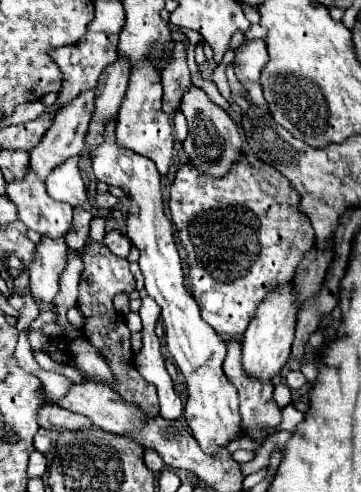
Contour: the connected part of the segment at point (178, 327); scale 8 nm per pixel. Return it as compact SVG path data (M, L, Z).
M113 121L105 129L105 141L93 149L91 163L97 181L121 187L133 199L127 217L127 237L141 251L139 267L145 277L145 291L163 309L161 319L165 325L167 347L175 359L175 365L179 367L179 371L187 381L185 419L201 449L205 453L215 453L219 447L225 447L241 433L237 389L229 385L221 367L227 351L225 341L201 319L197 301L193 299L193 295L185 291L183 267L173 239L173 225L165 217L161 205L161 183L159 183L157 167L153 165L151 159L145 159L129 149L117 147Z

